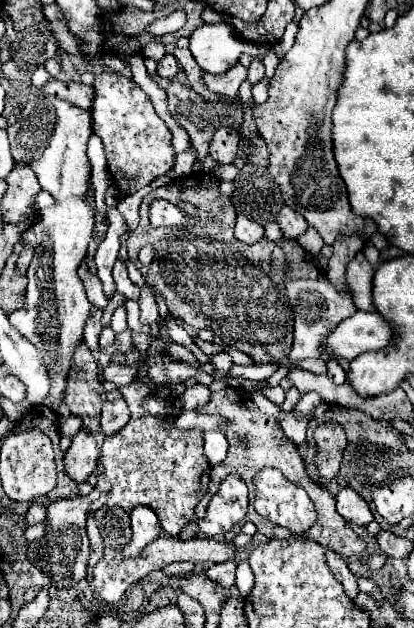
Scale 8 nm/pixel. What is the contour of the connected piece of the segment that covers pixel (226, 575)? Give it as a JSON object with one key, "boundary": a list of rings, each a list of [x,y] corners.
{"boundary":[[[236,562],[214,564],[212,568],[206,570],[206,576],[212,578],[222,588],[230,588],[230,586],[234,586],[234,580],[236,580]]]}

